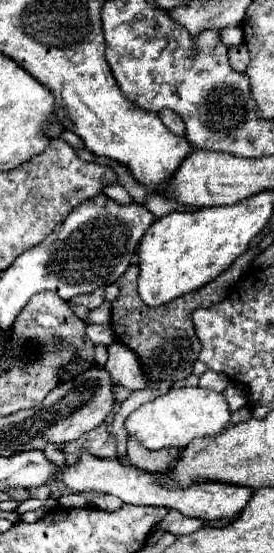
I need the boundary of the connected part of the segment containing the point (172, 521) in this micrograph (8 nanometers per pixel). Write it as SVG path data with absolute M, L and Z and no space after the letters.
M169 510L169 514L165 516L165 520L161 520L161 522L157 524L157 528L165 530L165 532L171 532L171 534L175 534L175 536L191 534L191 532L199 530L201 526L203 526L203 520L183 516L181 512L173 512L173 510Z

